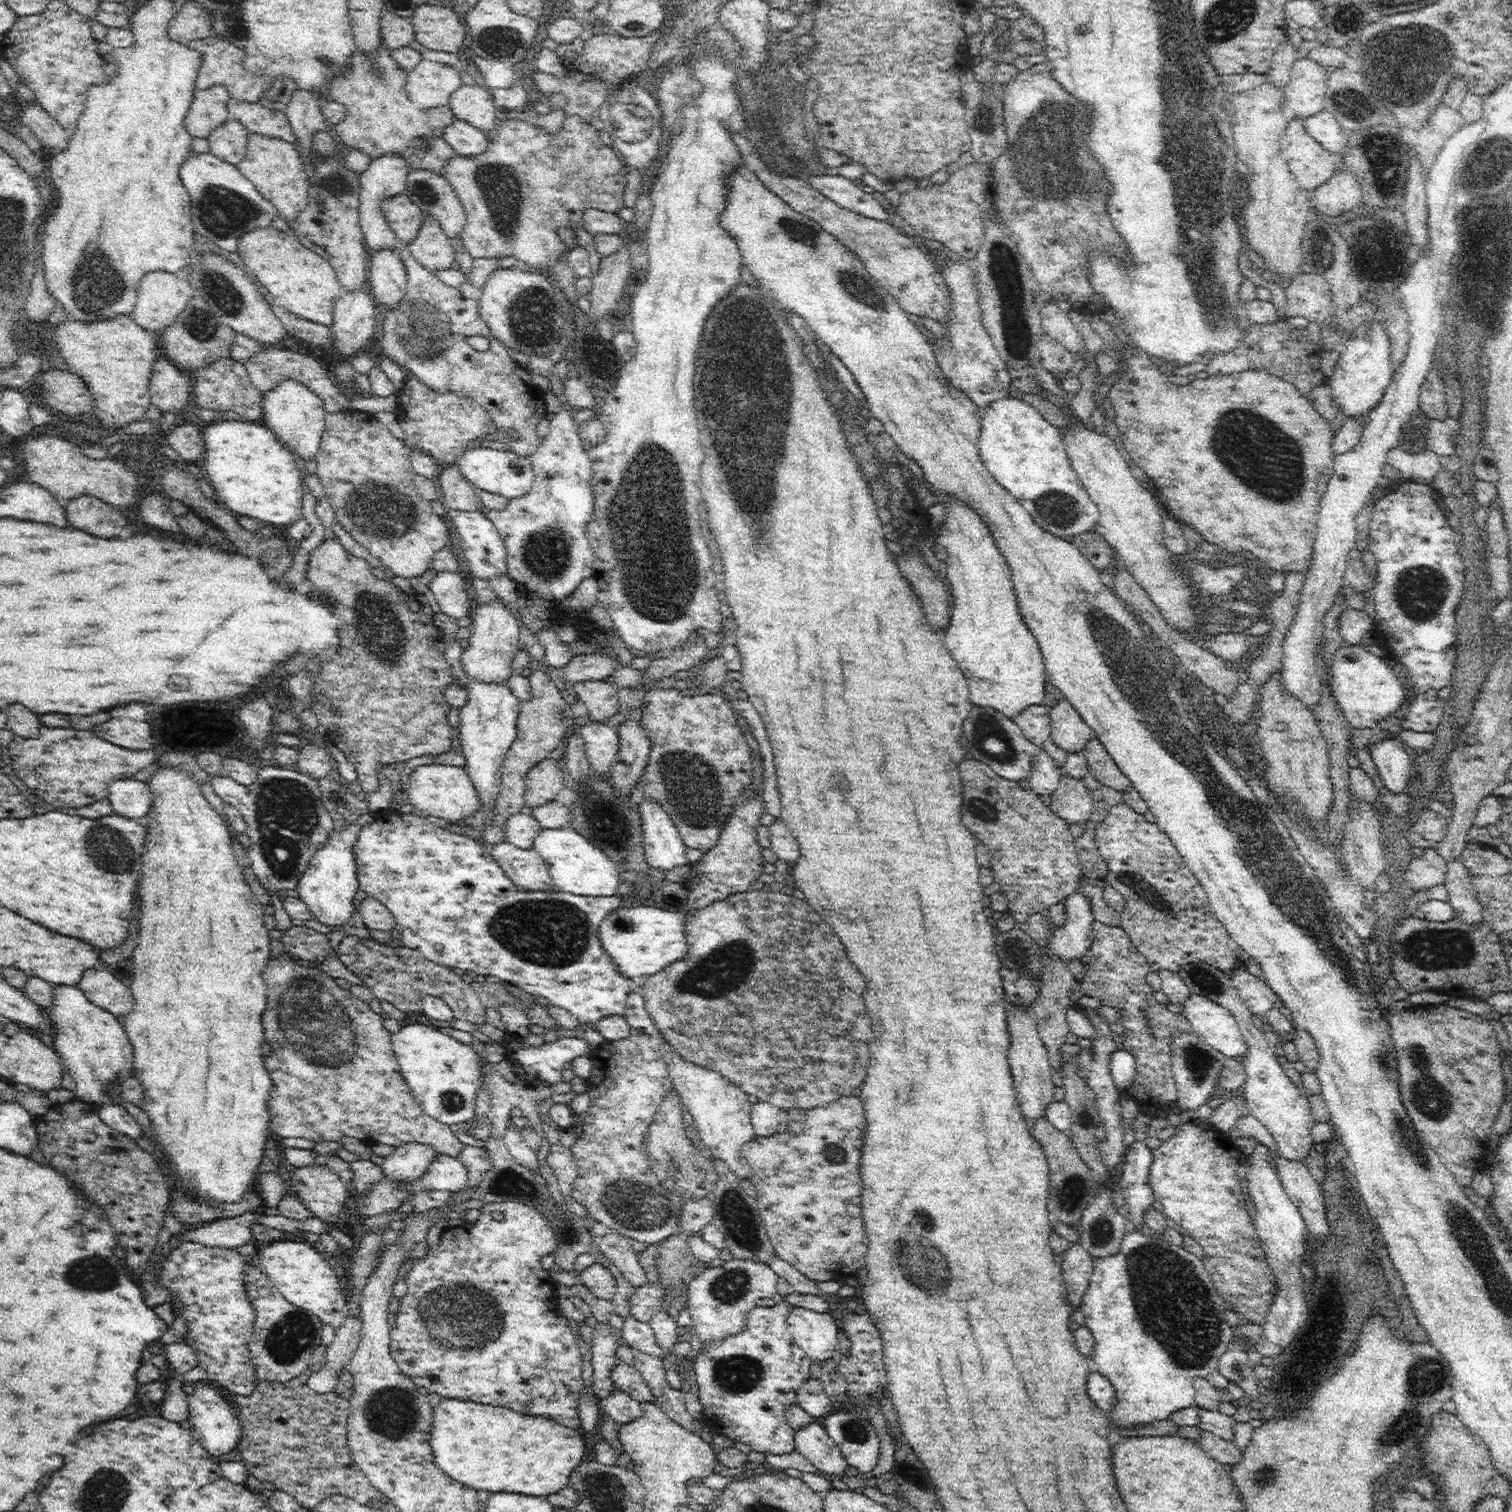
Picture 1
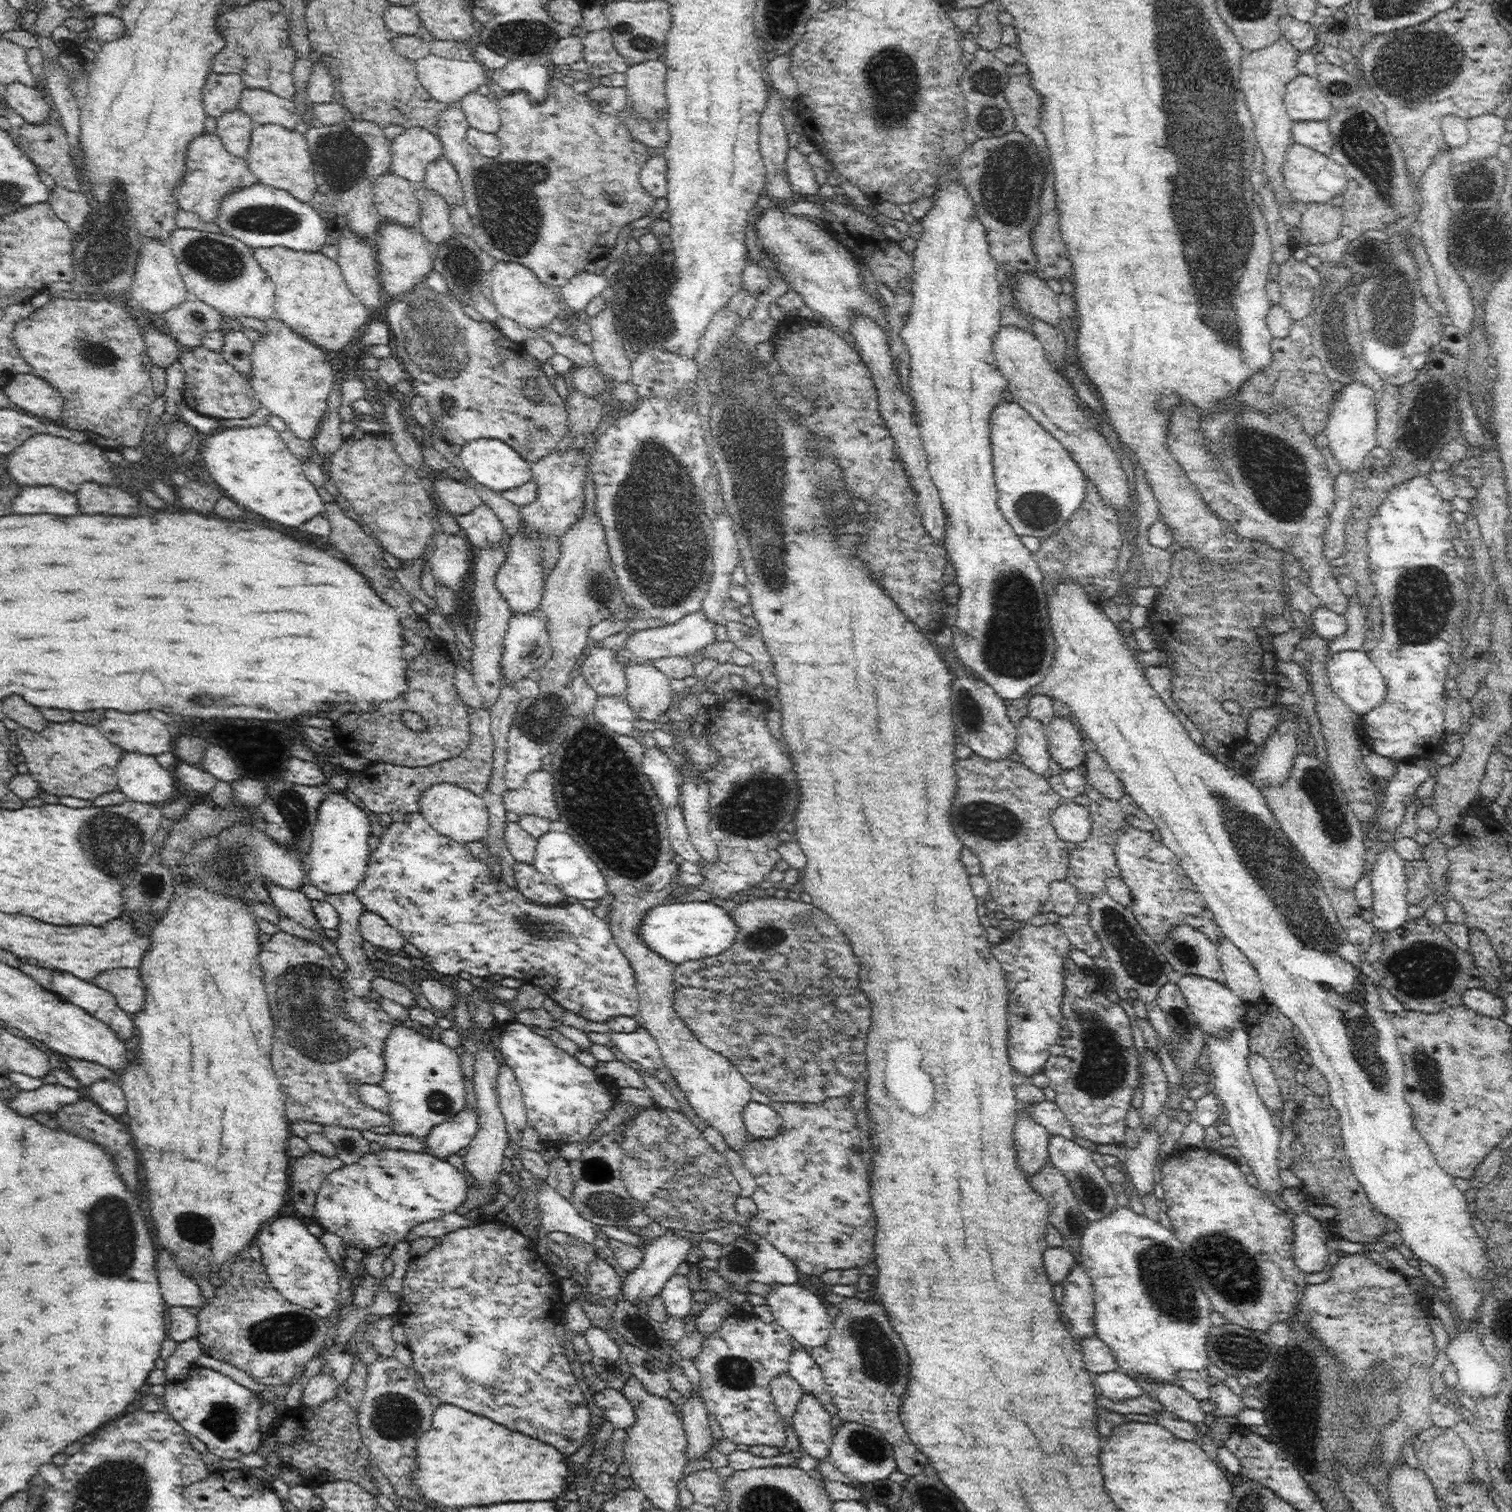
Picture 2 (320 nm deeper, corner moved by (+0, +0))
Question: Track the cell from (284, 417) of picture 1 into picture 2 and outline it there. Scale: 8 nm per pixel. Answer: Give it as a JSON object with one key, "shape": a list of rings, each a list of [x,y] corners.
{"shape":[[[278,318],[269,320],[266,325],[268,333],[253,335],[253,369],[249,378],[252,388],[260,406],[280,417],[298,438],[313,439],[329,410],[337,367],[325,357],[325,352],[305,341]]]}

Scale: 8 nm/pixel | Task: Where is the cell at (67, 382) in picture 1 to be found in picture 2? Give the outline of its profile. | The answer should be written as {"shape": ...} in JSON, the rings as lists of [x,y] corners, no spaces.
{"shape":[[[34,372],[17,374],[4,389],[12,404],[25,412],[46,416],[50,420],[60,418],[64,412],[64,398],[58,387]]]}

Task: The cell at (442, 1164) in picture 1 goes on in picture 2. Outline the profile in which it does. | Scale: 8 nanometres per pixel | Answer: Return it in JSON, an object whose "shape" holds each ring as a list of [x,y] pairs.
{"shape":[[[379,1148],[326,1178],[317,1194],[314,1216],[324,1229],[343,1238],[346,1245],[378,1248],[382,1244],[393,1246],[414,1224],[454,1212],[464,1198],[466,1178],[456,1165],[420,1152]]]}

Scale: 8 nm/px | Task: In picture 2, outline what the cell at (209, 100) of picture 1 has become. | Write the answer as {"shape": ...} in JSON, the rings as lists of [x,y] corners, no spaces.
{"shape":[[[211,73],[203,90],[202,106],[206,117],[218,120],[225,112],[238,108],[244,90],[240,76]]]}

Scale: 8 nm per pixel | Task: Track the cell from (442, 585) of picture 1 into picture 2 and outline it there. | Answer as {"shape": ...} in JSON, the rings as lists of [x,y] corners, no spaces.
{"shape":[[[437,531],[432,541],[434,552],[428,560],[429,574],[440,586],[450,588],[453,594],[462,590],[470,568],[466,541],[463,533],[451,536],[441,531]]]}

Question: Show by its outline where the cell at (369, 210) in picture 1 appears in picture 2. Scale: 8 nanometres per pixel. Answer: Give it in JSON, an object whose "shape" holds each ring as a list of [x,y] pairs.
{"shape":[[[422,128],[406,129],[390,142],[390,166],[387,174],[419,185],[426,167],[442,158],[439,137]]]}

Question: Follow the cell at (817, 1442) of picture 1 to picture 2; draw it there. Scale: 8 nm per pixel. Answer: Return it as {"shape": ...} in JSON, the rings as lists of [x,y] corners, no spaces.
{"shape":[[[804,1393],[796,1414],[792,1430],[798,1437],[799,1446],[816,1460],[829,1456],[834,1430],[830,1425],[831,1414],[816,1397]]]}

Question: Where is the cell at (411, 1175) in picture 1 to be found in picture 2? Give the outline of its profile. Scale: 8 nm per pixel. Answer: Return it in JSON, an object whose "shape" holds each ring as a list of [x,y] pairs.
{"shape":[[[464,1109],[448,1121],[433,1126],[420,1138],[423,1152],[433,1158],[448,1161],[454,1155],[462,1153],[478,1130],[474,1110]]]}

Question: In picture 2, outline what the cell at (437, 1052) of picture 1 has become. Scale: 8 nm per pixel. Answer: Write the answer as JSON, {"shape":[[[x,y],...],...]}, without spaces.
{"shape":[[[395,1026],[390,1034],[388,1048],[386,1048],[386,1088],[389,1100],[389,1113],[393,1114],[393,1122],[397,1122],[392,1130],[422,1138],[430,1129],[441,1122],[448,1121],[466,1109],[466,1084],[461,1071],[461,1048],[454,1049],[444,1042],[430,1040],[428,1036],[416,1032],[408,1026]]]}

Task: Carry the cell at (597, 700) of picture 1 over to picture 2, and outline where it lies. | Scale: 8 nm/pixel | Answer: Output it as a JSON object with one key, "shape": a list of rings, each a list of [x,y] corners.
{"shape":[[[591,645],[579,673],[597,697],[624,698],[627,688],[624,667],[614,659],[611,649]]]}

